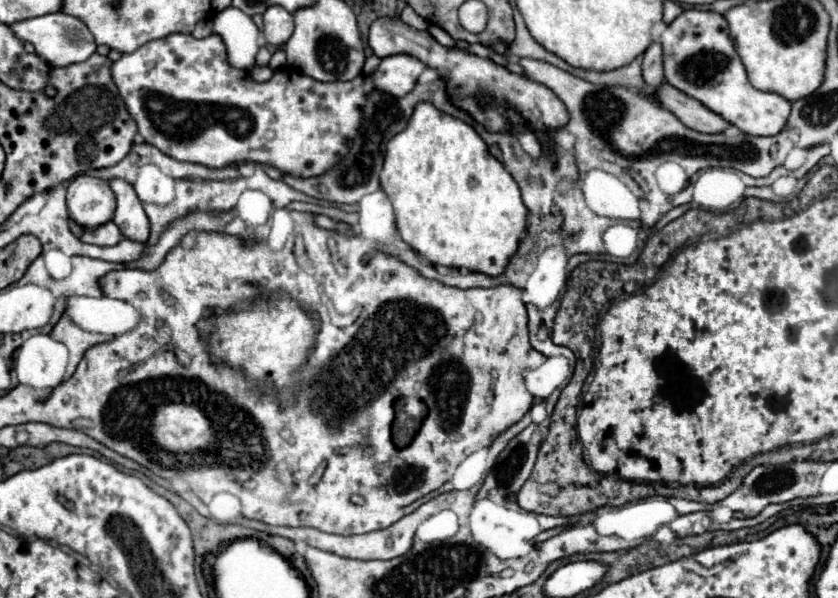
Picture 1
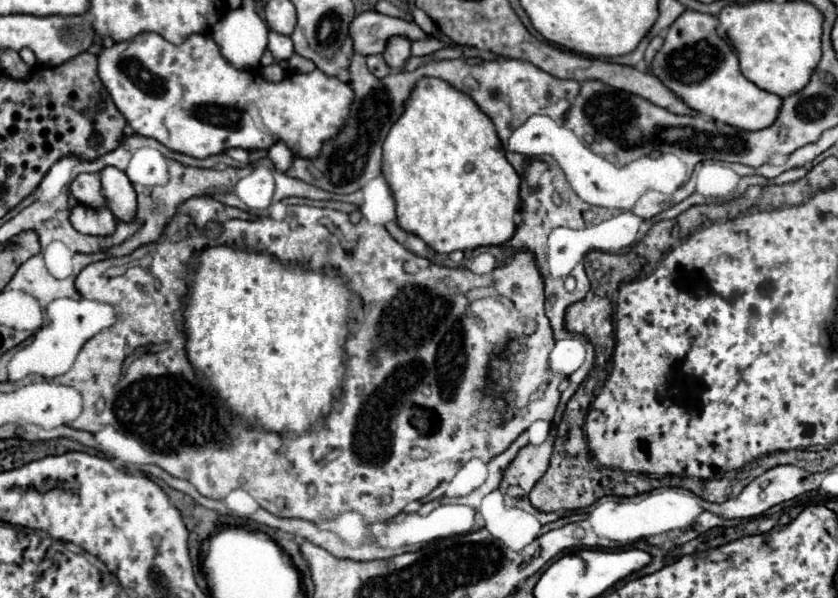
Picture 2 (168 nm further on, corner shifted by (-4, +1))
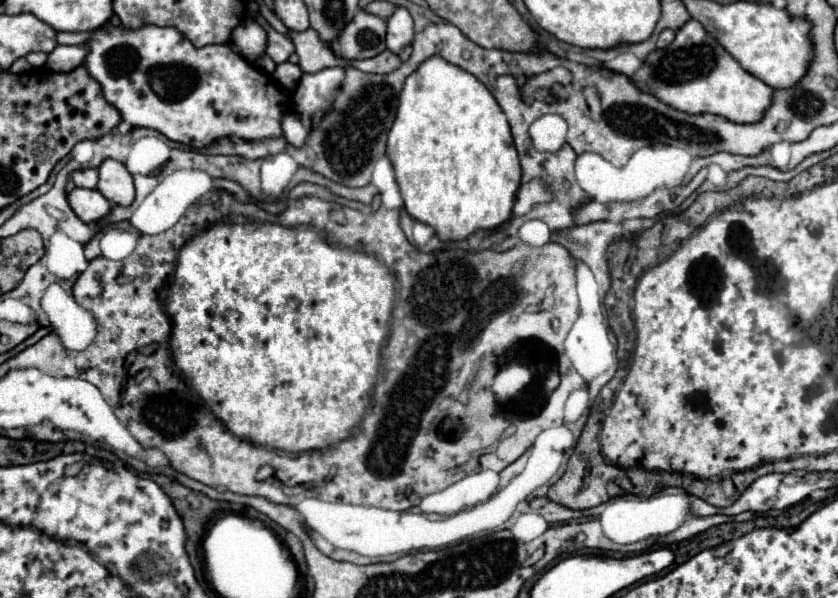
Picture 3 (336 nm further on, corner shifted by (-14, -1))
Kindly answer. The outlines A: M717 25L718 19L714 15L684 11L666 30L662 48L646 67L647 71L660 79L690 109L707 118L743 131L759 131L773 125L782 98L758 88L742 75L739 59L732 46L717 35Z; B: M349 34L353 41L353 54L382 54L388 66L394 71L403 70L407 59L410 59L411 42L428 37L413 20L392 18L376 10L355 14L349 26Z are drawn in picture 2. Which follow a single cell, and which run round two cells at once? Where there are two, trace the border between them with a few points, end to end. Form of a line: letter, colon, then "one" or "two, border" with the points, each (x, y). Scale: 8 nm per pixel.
A: one
B: two, border (411, 41), (401, 34), (395, 34), (386, 42), (381, 53)

